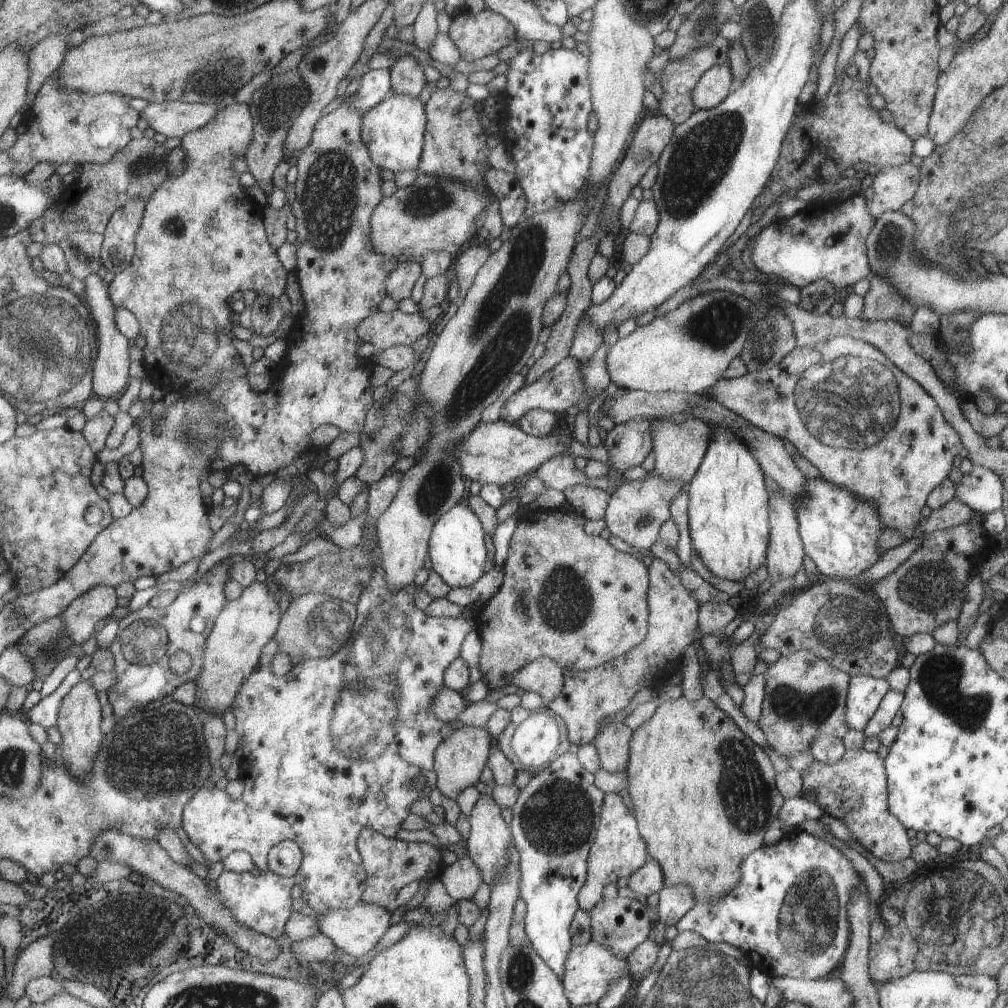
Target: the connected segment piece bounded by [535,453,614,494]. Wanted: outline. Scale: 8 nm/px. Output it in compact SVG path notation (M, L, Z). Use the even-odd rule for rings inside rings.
M568 453L552 457L550 461L539 466L535 476L540 477L548 489L560 492L576 485L594 485L612 494L614 488L608 484L608 480L588 480L584 473L578 472L574 467L574 459L575 456Z

